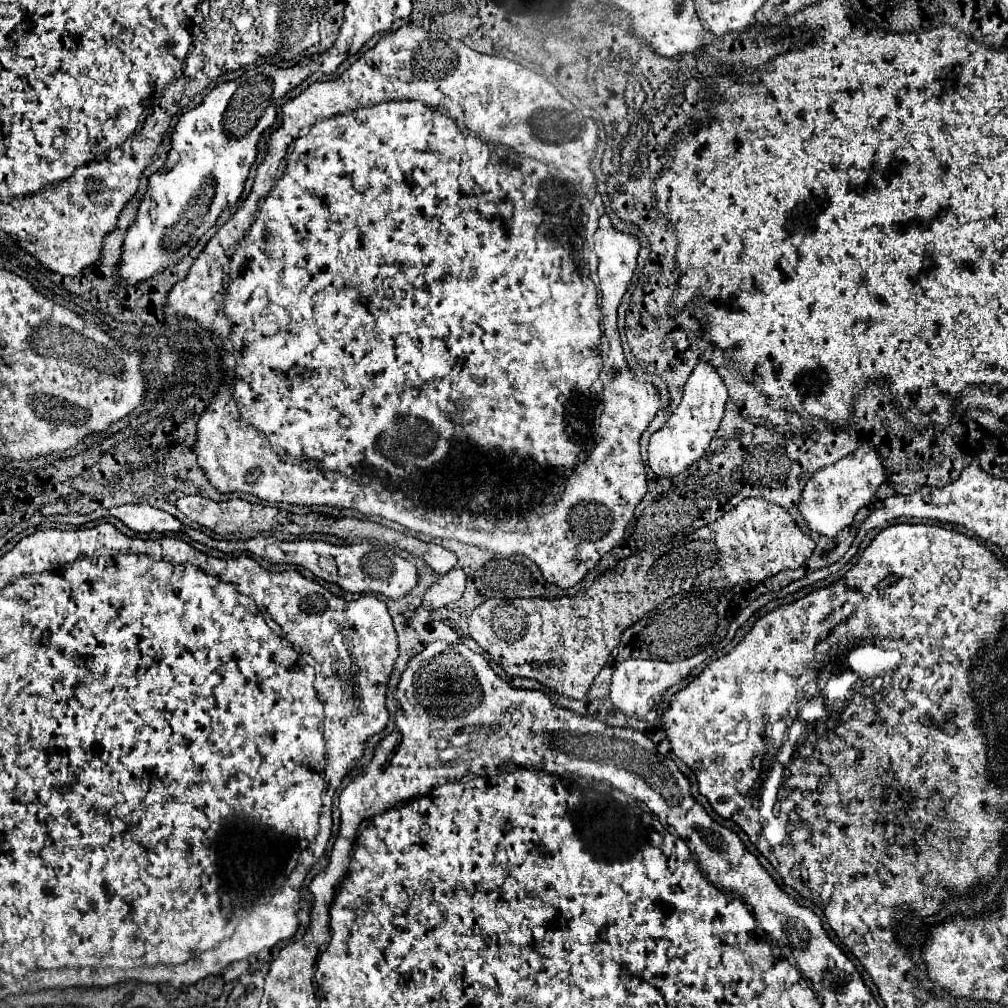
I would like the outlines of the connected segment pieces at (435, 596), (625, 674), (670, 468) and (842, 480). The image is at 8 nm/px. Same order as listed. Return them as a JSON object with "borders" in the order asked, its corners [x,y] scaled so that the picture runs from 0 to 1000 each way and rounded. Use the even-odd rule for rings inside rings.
{"borders":[[[[449,563],[447,567],[436,571],[436,575],[424,583],[418,601],[424,605],[439,603],[455,595],[459,585],[461,585],[461,567],[457,563]]],[[[693,651],[676,655],[676,657],[656,657],[656,655],[620,655],[616,657],[610,667],[608,667],[608,677],[606,677],[606,696],[610,698],[612,704],[616,704],[622,710],[630,710],[640,714],[642,708],[652,702],[656,696],[656,690],[660,685],[666,681],[674,679],[680,675],[686,665],[693,659]]],[[[693,359],[680,381],[676,401],[664,413],[660,423],[652,427],[644,437],[644,462],[652,472],[666,474],[684,464],[689,456],[693,456],[699,450],[717,415],[719,399],[721,399],[721,385],[715,373],[703,359]]],[[[856,440],[846,450],[807,470],[807,474],[797,484],[793,506],[807,528],[826,534],[832,526],[836,526],[846,518],[846,512],[850,510],[852,504],[862,500],[862,496],[866,494],[876,476],[878,476],[878,462],[872,446],[864,440]]]]}

